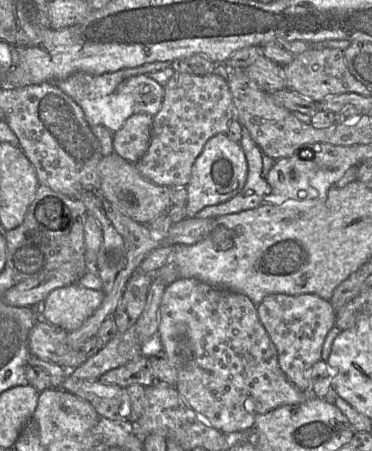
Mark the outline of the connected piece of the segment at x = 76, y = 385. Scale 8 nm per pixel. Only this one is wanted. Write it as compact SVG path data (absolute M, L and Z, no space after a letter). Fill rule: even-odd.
M65 378L63 383L58 388L51 388L51 389L62 389L65 390L83 400L86 400L91 403L91 405L95 408L98 412L100 417L106 417L110 420L113 420L118 423L126 424L129 423L129 416L131 413L131 403L127 391L125 388L122 388L116 384L108 384L97 380L72 380L71 378Z

